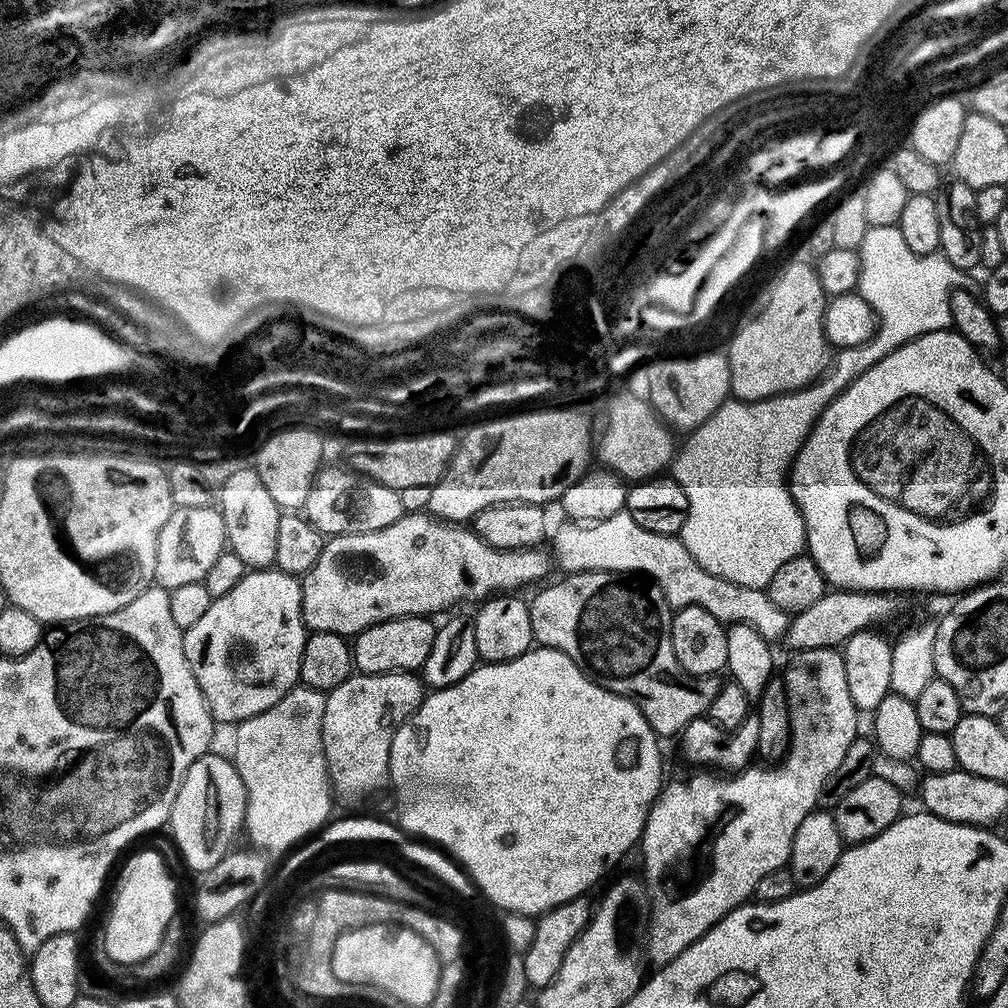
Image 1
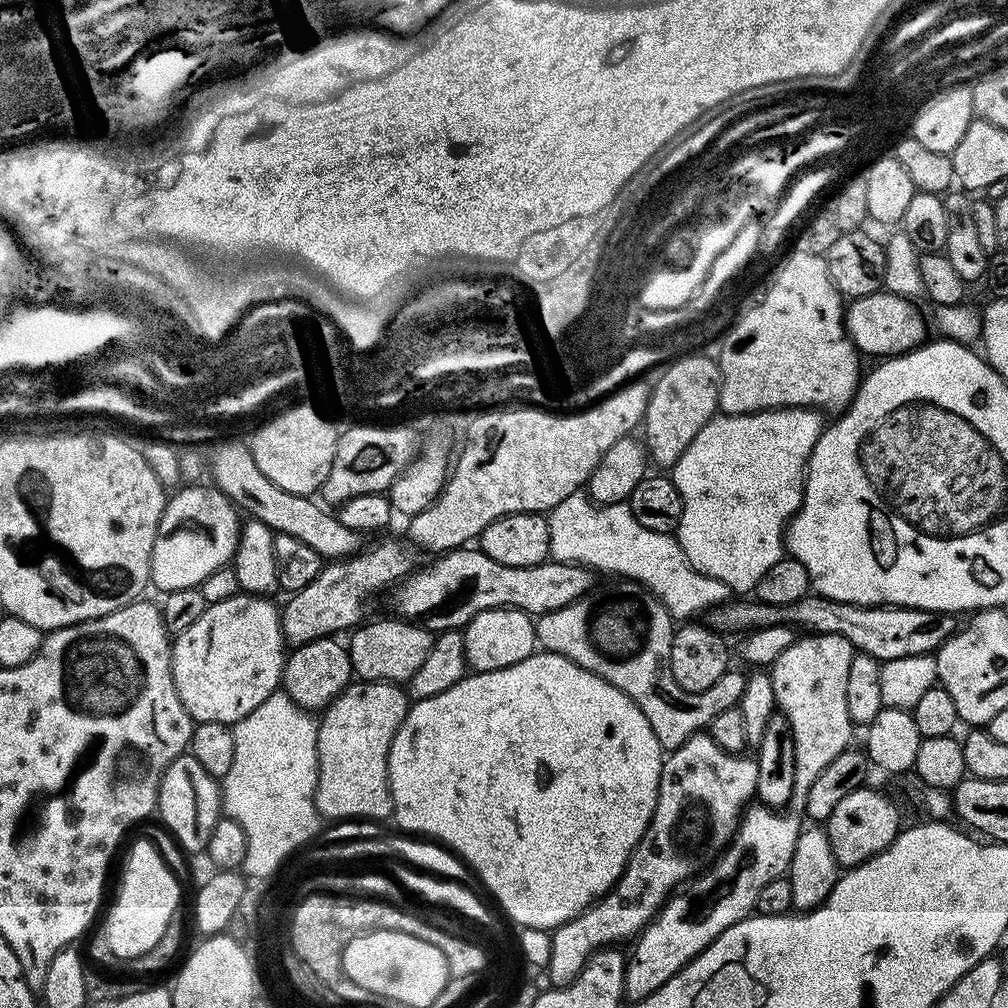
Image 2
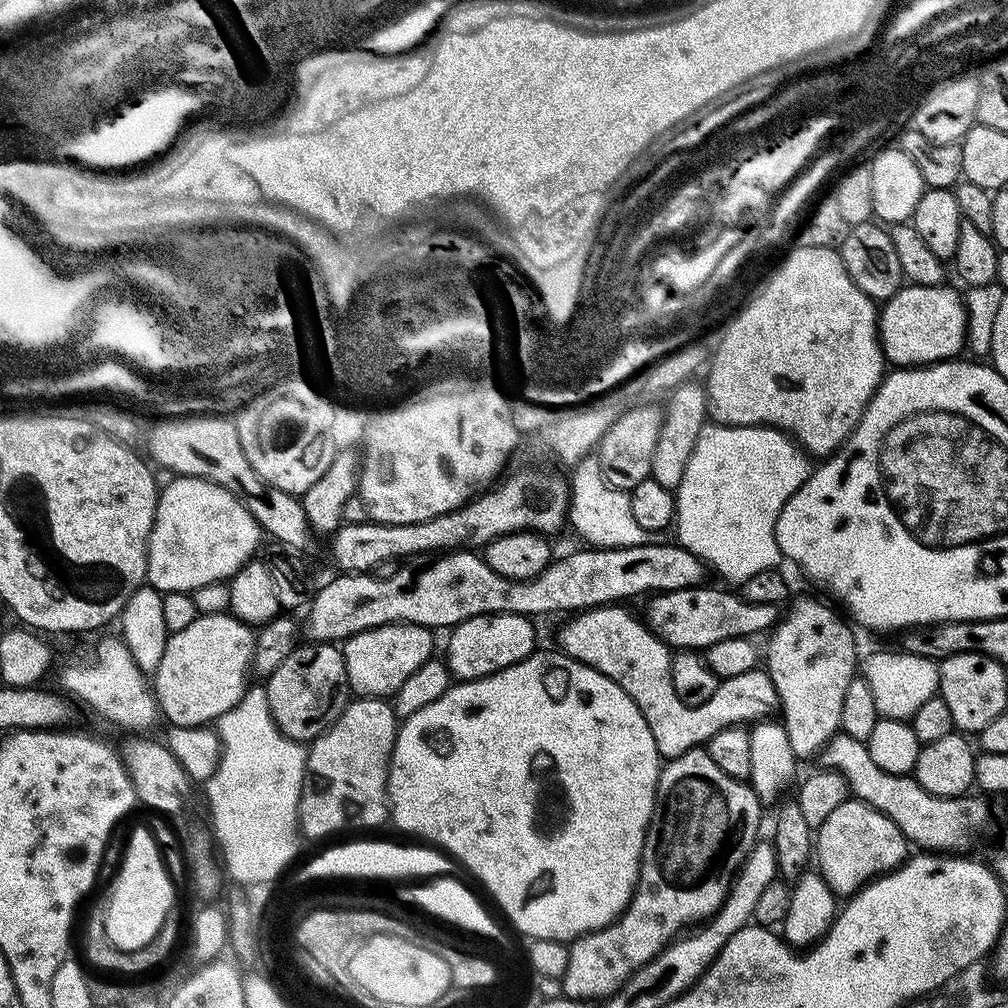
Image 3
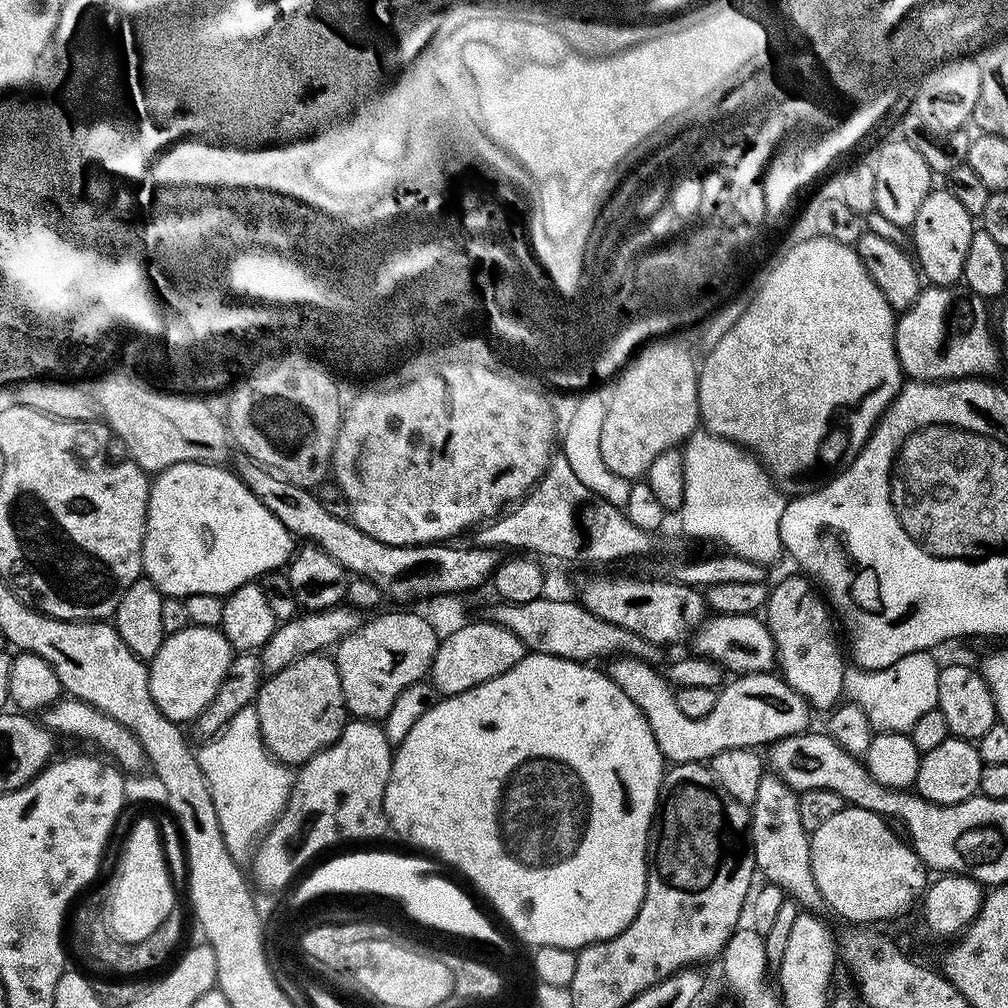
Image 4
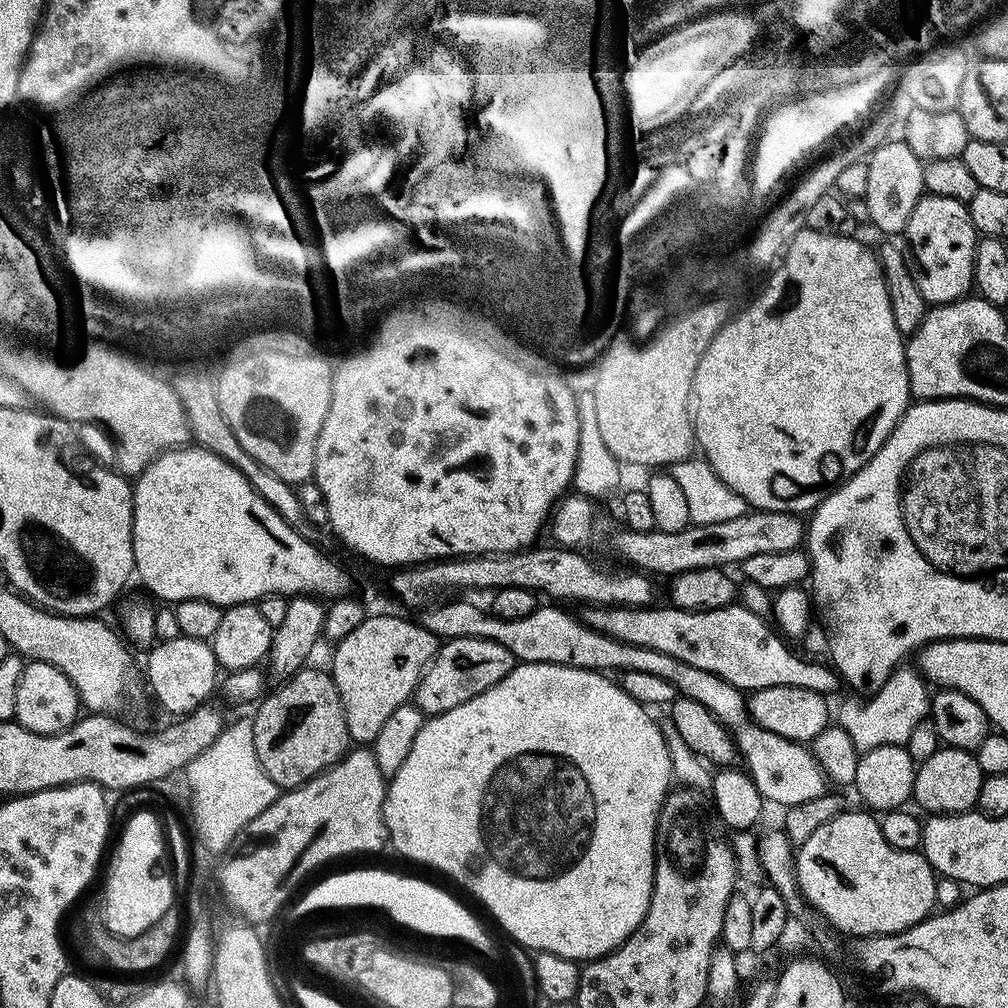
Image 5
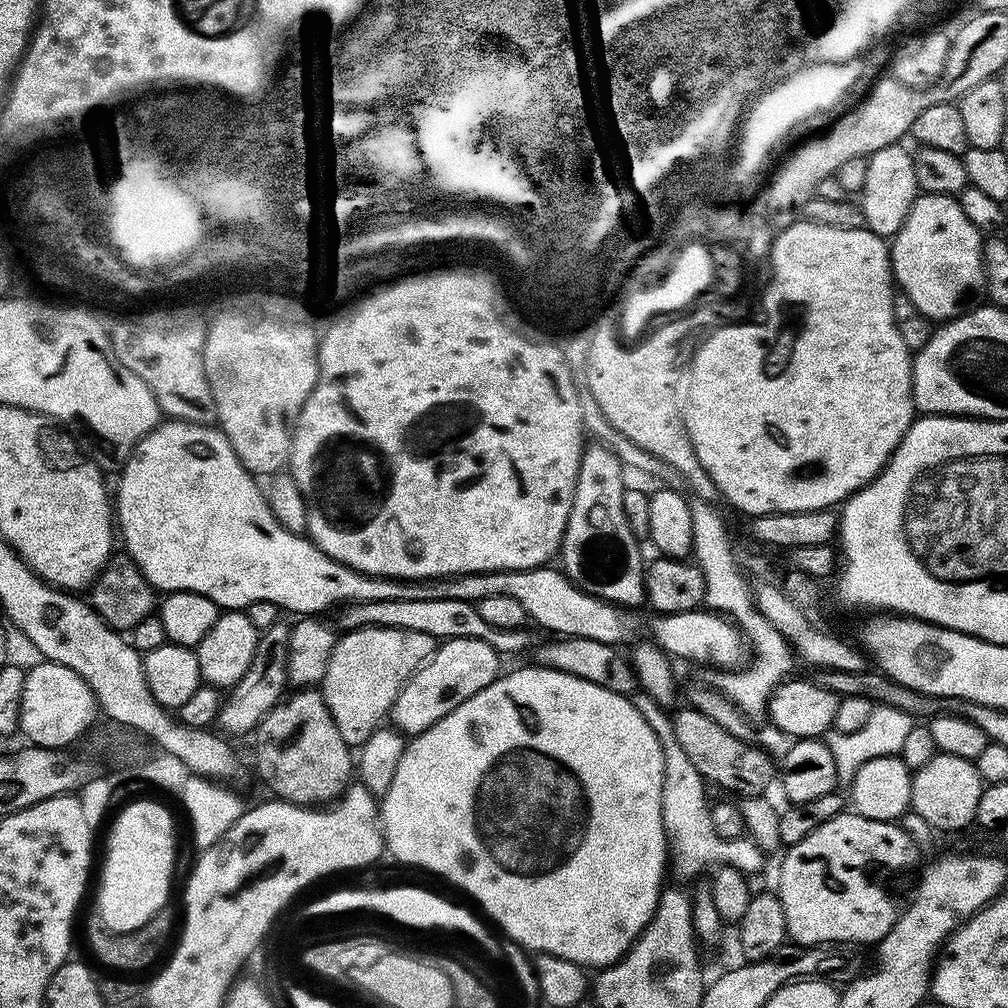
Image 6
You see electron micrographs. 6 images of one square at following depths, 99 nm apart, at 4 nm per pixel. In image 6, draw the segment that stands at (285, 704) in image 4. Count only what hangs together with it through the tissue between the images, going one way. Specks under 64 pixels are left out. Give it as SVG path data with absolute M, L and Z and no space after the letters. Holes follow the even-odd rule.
M305 687L303 690L293 691L293 696L281 699L262 718L256 728L256 772L260 780L269 788L273 797L289 800L291 804L305 806L327 806L339 800L344 789L348 787L354 776L354 752L343 740L334 718L327 708L324 695L315 687Z

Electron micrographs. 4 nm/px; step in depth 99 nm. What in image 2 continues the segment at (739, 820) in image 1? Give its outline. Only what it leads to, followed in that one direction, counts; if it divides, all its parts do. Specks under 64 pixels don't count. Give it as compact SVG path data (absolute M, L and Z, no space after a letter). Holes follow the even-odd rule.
M822 632L819 634L804 634L770 666L772 685L777 690L789 688L792 691L792 714L790 721L793 744L796 747L796 777L794 778L791 803L796 806L803 805L804 796L810 790L810 782L822 774L825 766L830 766L838 754L842 754L853 743L852 731L854 725L850 718L850 710L846 710L846 678L850 678L850 662L854 655L852 644L838 634ZM752 806L743 813L739 827L731 843L723 852L717 855L714 863L707 870L701 871L687 886L681 887L672 893L664 903L664 907L656 914L656 918L648 923L647 928L640 933L635 941L632 956L627 961L624 970L624 991L629 1001L642 1000L654 990L658 990L674 974L678 974L702 950L706 950L730 926L742 922L756 912L758 894L762 894L762 886L766 882L774 882L774 878L785 875L792 859L794 846L802 831L799 824L792 816L783 816L780 810L769 807Z

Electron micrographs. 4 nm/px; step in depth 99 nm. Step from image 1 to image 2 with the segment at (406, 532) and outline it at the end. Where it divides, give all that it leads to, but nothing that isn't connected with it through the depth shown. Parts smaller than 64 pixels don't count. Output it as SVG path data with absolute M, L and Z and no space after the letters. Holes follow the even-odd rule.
M384 540L373 548L367 548L357 552L355 556L345 556L343 560L325 563L310 586L302 586L302 590L287 597L288 601L280 608L280 629L289 645L305 644L340 634L336 632L347 633L355 629L361 623L364 603L375 592L399 584L413 571L414 563L412 564L412 556L406 545L399 544L396 540Z

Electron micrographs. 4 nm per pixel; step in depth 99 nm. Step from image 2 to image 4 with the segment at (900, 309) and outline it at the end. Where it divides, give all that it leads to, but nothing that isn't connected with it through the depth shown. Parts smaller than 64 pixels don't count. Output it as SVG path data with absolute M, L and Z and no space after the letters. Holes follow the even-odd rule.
M928 286L920 297L906 311L899 313L896 322L896 353L900 371L912 382L939 382L957 378L992 378L1000 368L1002 349L994 335L994 328L988 325L989 305L967 290L952 292L948 286Z

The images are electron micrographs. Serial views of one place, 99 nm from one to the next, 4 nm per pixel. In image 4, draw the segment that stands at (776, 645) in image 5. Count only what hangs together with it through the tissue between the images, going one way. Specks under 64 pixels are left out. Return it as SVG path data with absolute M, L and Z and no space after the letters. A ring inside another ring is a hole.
M756 614L713 615L705 619L704 623L692 633L691 644L691 651L695 655L705 656L732 674L749 676L755 672L772 672L777 667L776 647L772 635L767 623Z

